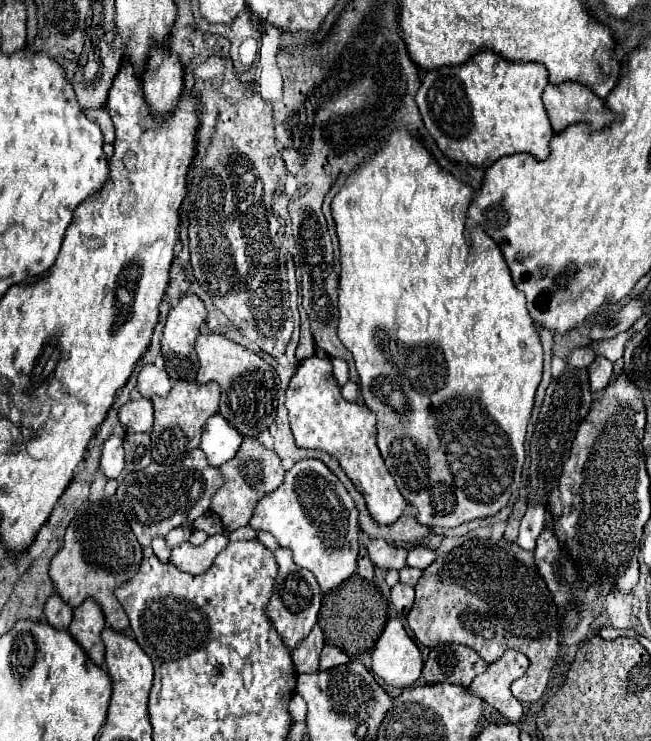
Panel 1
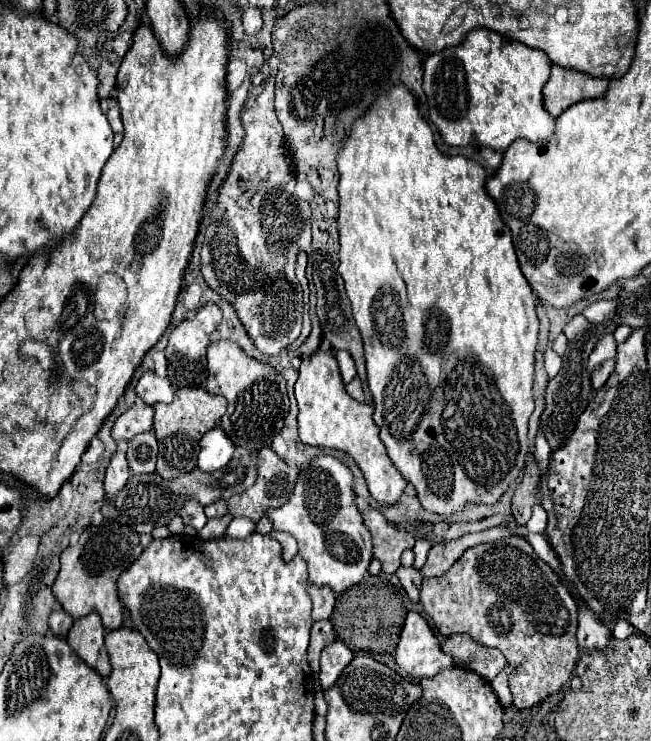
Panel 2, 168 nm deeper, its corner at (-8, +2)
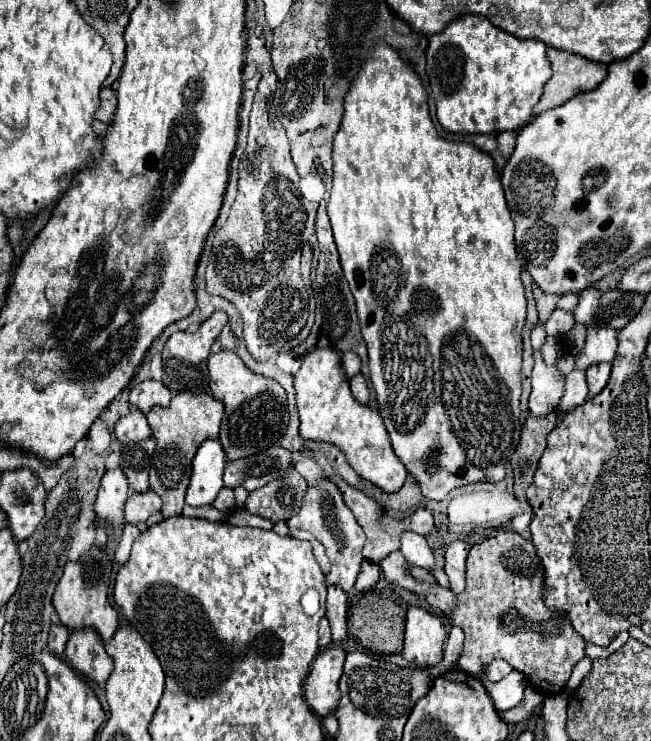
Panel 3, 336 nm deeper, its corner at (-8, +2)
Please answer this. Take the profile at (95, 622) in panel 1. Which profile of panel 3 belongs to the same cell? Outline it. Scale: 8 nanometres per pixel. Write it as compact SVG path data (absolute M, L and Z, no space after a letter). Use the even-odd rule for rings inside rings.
M93 628L73 630L65 646L65 658L85 678L105 684L113 670L113 660L103 646L101 636Z

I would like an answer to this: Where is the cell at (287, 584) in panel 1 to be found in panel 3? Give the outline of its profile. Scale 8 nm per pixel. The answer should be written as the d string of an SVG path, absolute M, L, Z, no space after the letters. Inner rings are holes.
M339 586L327 588L327 620L331 624L333 642L339 642L347 636L347 594Z

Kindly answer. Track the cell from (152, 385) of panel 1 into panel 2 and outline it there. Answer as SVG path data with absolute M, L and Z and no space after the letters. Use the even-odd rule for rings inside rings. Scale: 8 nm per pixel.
M145 372L135 386L135 392L149 406L173 400L173 388L169 378L161 378L155 372Z

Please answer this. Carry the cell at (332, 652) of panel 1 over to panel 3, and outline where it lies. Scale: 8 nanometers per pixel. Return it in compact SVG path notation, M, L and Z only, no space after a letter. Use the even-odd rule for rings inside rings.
M329 646L315 658L311 672L305 682L305 698L315 714L321 718L335 712L339 702L339 678L343 672L345 650L339 646Z

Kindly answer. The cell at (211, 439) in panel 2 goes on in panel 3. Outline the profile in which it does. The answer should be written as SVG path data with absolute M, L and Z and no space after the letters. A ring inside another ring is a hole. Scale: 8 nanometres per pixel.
M205 440L195 458L193 458L193 472L191 482L187 488L185 504L197 508L211 504L219 490L223 488L223 468L225 468L225 452L219 440Z

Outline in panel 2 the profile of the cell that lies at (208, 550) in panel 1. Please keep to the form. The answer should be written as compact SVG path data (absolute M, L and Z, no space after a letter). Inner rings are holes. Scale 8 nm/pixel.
M233 518L227 528L227 536L233 538L247 538L251 532L255 532L255 522L251 522L249 518Z

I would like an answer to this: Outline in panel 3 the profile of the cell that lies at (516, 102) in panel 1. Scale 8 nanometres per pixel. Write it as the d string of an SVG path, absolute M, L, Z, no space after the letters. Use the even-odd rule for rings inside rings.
M463 16L451 22L441 34L429 38L427 78L437 108L437 120L451 134L501 134L521 130L533 122L533 106L539 102L545 82L551 78L547 46L539 40L519 40L493 26L485 16Z

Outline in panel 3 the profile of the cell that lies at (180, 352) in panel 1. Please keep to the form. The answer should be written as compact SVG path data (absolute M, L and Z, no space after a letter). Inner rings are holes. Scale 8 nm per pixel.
M217 310L195 332L175 332L167 340L167 344L165 344L167 360L163 360L163 382L173 394L177 394L177 392L191 392L191 394L209 392L207 356L211 352L211 344L223 330L225 322L227 322L227 314L223 310Z

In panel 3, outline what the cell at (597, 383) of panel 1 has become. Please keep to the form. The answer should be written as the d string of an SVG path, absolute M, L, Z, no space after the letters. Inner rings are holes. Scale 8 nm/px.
M599 362L587 368L587 384L589 384L589 394L595 396L599 394L607 382L609 382L609 374L611 374L611 364L609 362Z

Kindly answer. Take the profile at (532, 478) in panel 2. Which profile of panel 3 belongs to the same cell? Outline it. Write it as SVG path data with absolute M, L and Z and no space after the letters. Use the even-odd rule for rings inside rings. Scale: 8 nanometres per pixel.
M551 412L547 418L535 418L529 414L523 430L521 430L521 442L511 458L513 472L515 472L515 498L525 504L525 490L533 480L533 474L539 466L539 458L547 446L547 436L555 428L557 416Z

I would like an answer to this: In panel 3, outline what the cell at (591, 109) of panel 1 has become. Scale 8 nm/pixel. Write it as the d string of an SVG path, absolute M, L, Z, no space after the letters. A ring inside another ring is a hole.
M547 50L547 56L553 66L553 76L543 88L543 96L533 108L535 114L541 114L549 108L561 106L565 100L573 98L579 92L595 90L607 78L607 66L581 58L577 54Z

